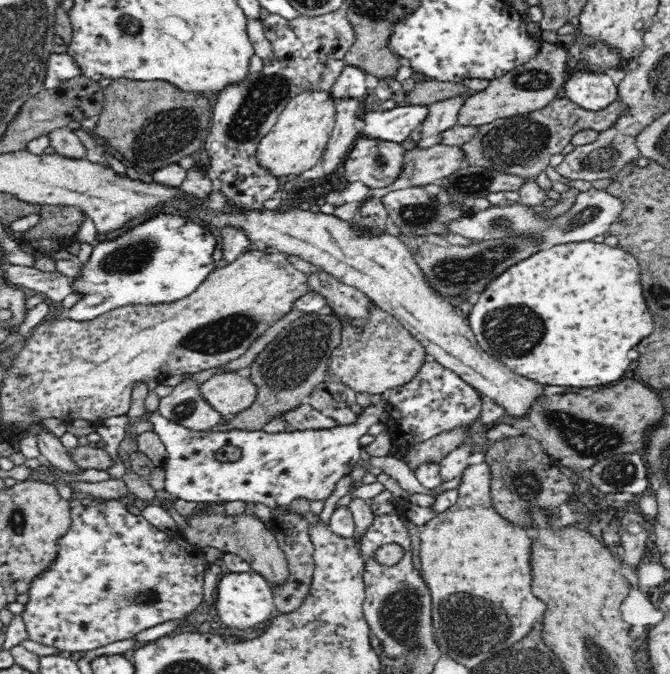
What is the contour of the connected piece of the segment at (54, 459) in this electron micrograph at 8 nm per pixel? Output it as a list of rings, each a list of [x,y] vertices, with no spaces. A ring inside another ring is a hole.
[[[40,430],[36,434],[36,444],[41,453],[41,458],[46,458],[56,469],[66,473],[79,473],[81,468],[76,466],[74,460],[70,458],[69,450],[62,445],[53,433],[48,430]]]

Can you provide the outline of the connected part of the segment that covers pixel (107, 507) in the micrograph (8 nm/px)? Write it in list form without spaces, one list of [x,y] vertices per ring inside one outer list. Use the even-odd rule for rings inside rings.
[[[105,499],[105,502],[98,504],[98,506],[87,508],[78,506],[78,508],[71,509],[71,525],[66,534],[57,540],[56,558],[45,571],[33,578],[31,587],[28,589],[29,600],[21,614],[28,631],[28,640],[54,646],[54,648],[61,651],[66,650],[68,653],[94,650],[94,648],[100,648],[100,646],[106,646],[106,644],[112,644],[112,642],[118,642],[118,640],[132,638],[140,631],[149,629],[151,626],[158,626],[162,622],[168,622],[168,620],[174,620],[174,618],[184,618],[184,616],[191,617],[194,610],[202,604],[202,601],[204,601],[204,574],[209,566],[203,557],[202,549],[190,544],[181,536],[179,530],[163,531],[152,526],[141,514],[130,513],[127,505],[128,502],[123,499]]]

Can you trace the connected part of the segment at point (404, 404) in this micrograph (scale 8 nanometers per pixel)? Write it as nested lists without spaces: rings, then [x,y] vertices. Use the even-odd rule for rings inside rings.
[[[426,362],[410,382],[388,391],[386,426],[393,444],[391,455],[406,461],[406,454],[414,444],[459,426],[469,428],[480,418],[480,400],[479,392],[458,374],[438,362]]]

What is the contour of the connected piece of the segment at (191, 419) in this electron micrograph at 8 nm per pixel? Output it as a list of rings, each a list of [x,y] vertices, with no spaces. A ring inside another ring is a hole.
[[[186,376],[181,383],[173,386],[172,393],[159,400],[158,412],[162,417],[168,419],[168,421],[174,421],[174,423],[180,423],[180,425],[192,429],[195,431],[210,431],[217,430],[218,426],[224,422],[224,415],[220,415],[218,411],[214,410],[208,401],[200,395],[200,385],[196,381],[190,379],[190,376]]]

